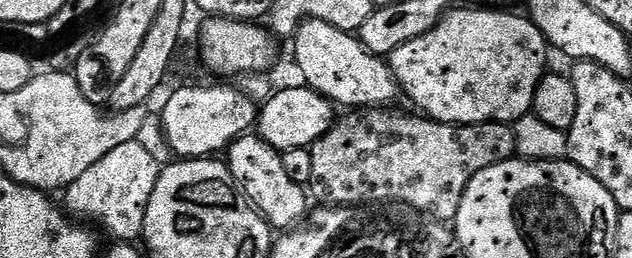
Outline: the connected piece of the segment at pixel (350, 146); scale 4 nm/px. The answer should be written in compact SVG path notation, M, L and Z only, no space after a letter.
M373 107L349 112L345 121L344 118L337 120L330 131L322 135L322 139L310 146L314 166L311 196L315 200L317 197L324 207L368 207L373 203L395 203L417 209L434 221L455 222L458 207L462 207L462 195L466 195L466 187L470 187L470 179L474 179L478 171L486 171L486 167L513 160L516 140L512 125L502 121L451 125L412 113L399 113L396 107Z

